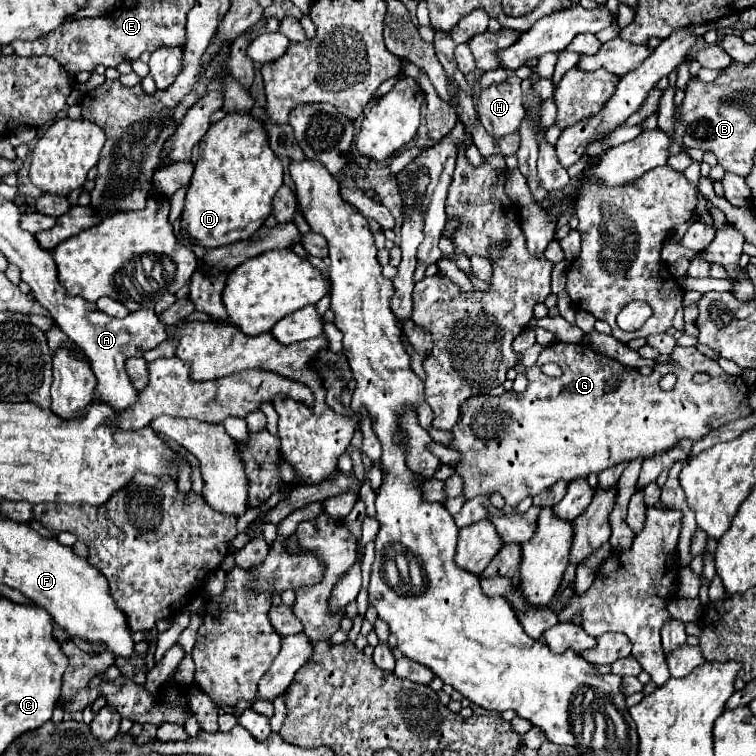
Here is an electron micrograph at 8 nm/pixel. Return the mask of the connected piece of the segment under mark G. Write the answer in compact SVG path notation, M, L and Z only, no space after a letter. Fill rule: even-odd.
M559 341L551 347L545 347L537 359L537 365L527 369L525 377L529 385L525 393L507 391L499 397L477 395L467 399L461 405L459 423L451 429L451 447L457 449L461 455L461 461L451 463L451 467L463 479L463 497L469 501L477 495L491 497L493 493L499 493L507 505L515 507L521 499L535 497L561 479L569 483L591 473L601 473L607 467L633 461L637 457L651 457L659 451L671 449L681 439L699 441L709 431L751 413L747 399L749 393L745 391L745 381L741 377L727 375L715 361L701 355L695 347L675 347L671 357L675 365L659 363L655 365L651 375L643 377L637 369L627 371L621 363L595 353L587 345L571 345ZM545 363L557 363L563 369L563 375L547 377L541 371L541 365ZM667 373L677 375L677 383L671 391L663 391L659 387L661 377ZM695 373L707 373L709 381L703 385L693 383ZM615 377L623 377L619 389L613 393L605 393L605 383Z

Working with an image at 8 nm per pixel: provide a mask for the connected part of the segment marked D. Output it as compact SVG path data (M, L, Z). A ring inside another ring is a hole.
M249 113L227 115L211 125L201 143L201 157L181 213L183 239L193 239L205 249L249 239L271 215L271 201L281 185L283 165L269 147L263 123Z

